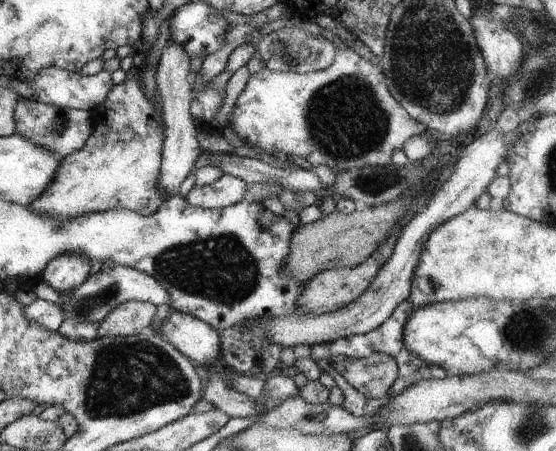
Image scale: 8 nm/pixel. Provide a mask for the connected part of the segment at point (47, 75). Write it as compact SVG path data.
M48 67L39 70L34 80L28 83L34 90L34 100L41 103L53 104L59 107L70 107L73 109L84 109L94 112L113 88L114 82L110 72L102 69L98 74L87 75L73 73L56 67Z

